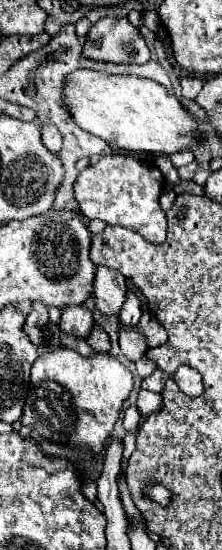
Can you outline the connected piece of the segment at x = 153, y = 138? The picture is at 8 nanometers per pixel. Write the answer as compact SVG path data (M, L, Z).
M74 71L68 75L64 99L74 121L88 133L126 151L172 155L192 151L198 121L178 97L164 85L134 75L104 75L96 71Z

